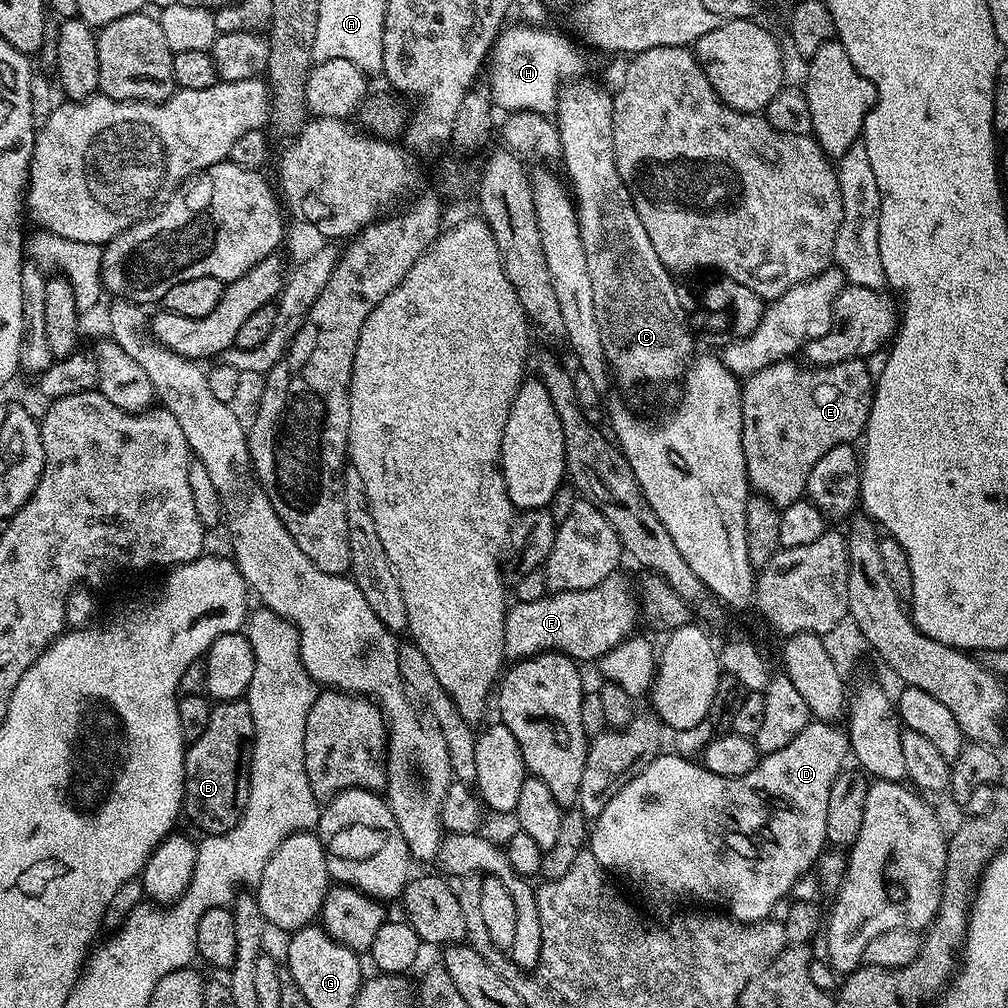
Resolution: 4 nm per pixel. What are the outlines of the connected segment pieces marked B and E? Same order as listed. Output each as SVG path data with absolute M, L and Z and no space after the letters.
M247 699L226 700L213 707L206 730L187 745L182 812L201 828L201 833L226 833L240 819L238 797L242 792L242 773L249 767L255 735L254 718L248 709Z
M785 358L777 360L775 364L766 366L762 370L758 370L753 376L747 377L743 381L740 389L740 401L742 402L742 450L744 451L744 461L746 462L746 470L748 471L748 483L759 495L764 496L771 504L775 504L777 509L783 510L792 505L795 500L801 499L805 495L808 487L808 479L810 478L810 470L814 468L814 462L818 462L818 458L826 450L830 450L839 444L852 444L855 436L865 431L868 427L868 415L872 409L872 394L874 391L874 376L868 373L868 368L864 365L865 361L860 358L851 360L838 361L836 364L825 364L816 366L809 370L807 367L799 368L796 364L791 364L791 359Z

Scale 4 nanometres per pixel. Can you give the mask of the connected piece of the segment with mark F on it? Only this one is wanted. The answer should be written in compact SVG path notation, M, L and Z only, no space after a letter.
M621 574L607 576L599 588L552 592L524 598L507 609L504 617L504 651L512 658L527 658L545 650L590 652L600 656L637 631L638 600Z

